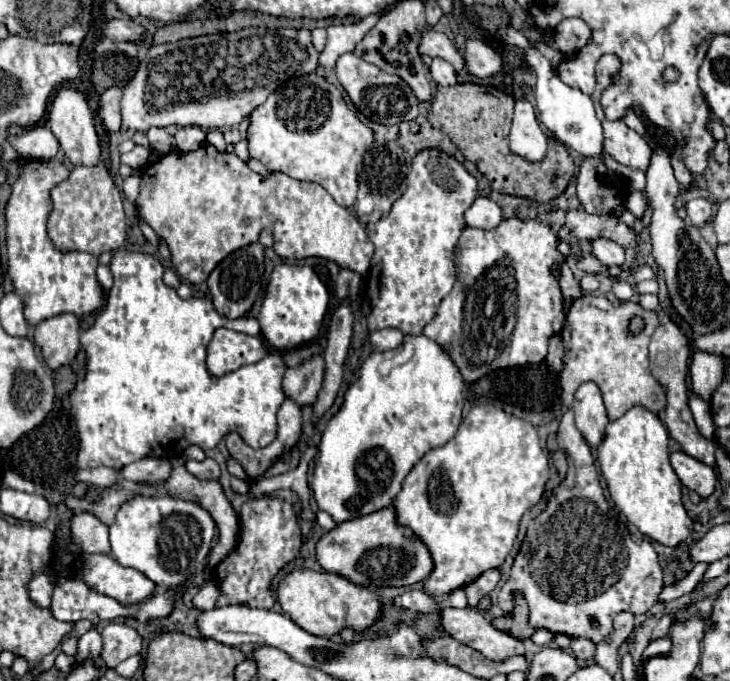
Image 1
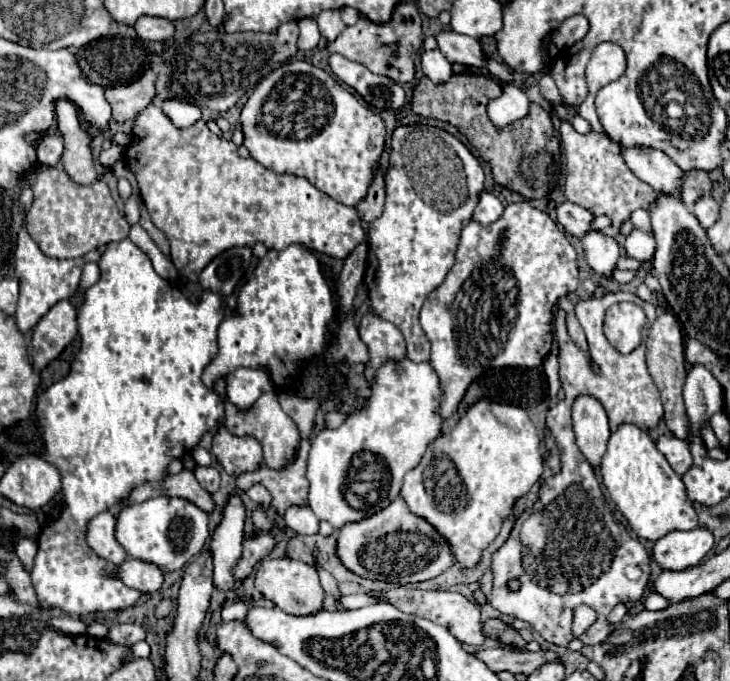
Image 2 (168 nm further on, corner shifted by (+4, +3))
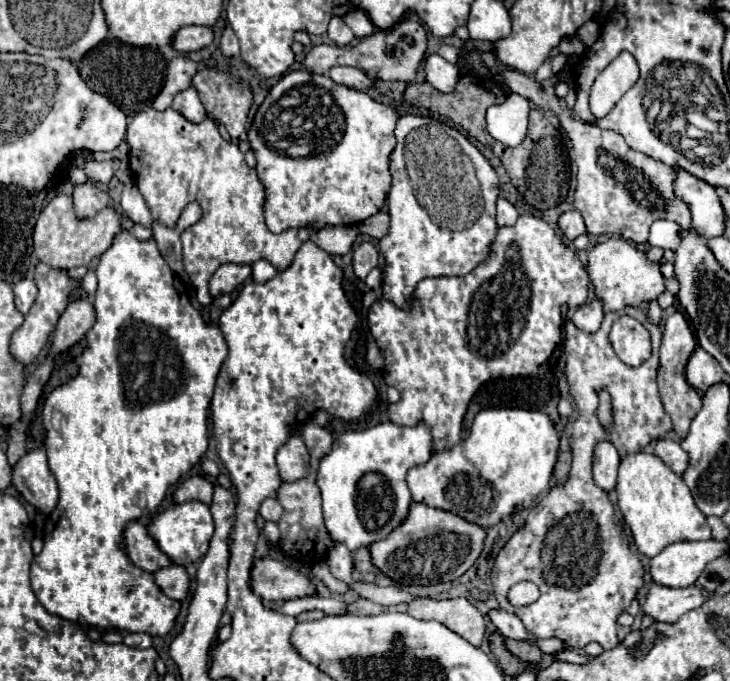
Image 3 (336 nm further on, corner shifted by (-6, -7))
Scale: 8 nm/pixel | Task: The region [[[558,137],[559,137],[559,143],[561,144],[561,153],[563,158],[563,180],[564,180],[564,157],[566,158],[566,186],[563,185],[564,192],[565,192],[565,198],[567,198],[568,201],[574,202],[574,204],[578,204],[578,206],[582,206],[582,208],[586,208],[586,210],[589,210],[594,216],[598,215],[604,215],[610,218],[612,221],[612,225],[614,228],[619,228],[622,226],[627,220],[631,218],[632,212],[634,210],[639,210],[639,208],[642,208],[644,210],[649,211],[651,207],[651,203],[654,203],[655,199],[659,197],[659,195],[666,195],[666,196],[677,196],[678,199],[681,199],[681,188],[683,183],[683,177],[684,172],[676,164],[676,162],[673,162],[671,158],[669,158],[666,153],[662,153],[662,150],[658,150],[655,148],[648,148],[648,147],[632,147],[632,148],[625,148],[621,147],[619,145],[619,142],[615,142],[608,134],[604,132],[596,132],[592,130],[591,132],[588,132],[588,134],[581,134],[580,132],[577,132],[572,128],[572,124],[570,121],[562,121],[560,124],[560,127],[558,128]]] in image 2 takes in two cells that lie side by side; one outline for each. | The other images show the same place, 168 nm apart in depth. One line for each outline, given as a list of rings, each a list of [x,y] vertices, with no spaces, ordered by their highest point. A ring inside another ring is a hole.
[[[562,121],[558,128],[559,143],[563,158],[563,180],[564,180],[564,157],[566,158],[566,186],[563,185],[565,198],[568,201],[582,206],[589,210],[594,216],[604,215],[610,218],[614,228],[619,228],[631,218],[634,210],[642,208],[649,211],[651,203],[659,197],[658,192],[636,177],[622,157],[622,147],[619,142],[615,142],[608,134],[592,130],[588,134],[581,134],[572,128],[570,121]]]
[[[622,147],[622,157],[636,177],[647,182],[658,195],[681,199],[684,172],[662,150],[648,147]]]

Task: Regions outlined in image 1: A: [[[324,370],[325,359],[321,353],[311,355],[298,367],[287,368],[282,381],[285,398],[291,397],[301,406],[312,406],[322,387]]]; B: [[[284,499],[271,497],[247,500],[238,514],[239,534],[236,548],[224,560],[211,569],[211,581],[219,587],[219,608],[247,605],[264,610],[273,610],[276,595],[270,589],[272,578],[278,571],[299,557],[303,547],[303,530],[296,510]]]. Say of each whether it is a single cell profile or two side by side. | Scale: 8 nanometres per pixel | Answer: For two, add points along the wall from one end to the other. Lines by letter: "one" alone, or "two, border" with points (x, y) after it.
A: one
B: one

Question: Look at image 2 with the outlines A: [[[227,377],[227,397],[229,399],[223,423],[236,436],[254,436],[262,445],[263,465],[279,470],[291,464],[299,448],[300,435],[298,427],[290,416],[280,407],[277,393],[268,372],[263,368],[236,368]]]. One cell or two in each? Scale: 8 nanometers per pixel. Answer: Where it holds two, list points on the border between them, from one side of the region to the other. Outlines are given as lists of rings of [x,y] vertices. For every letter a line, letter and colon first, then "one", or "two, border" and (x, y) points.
A: two, border (272, 391), (262, 393), (245, 409), (230, 405)

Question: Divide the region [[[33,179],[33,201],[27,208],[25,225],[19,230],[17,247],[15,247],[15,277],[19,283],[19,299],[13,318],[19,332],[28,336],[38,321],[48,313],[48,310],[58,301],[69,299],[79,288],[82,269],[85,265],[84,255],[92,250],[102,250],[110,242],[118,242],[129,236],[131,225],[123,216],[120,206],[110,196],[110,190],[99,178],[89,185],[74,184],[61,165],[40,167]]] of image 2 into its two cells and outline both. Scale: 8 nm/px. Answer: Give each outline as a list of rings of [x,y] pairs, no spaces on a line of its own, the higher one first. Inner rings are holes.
[[[60,164],[38,169],[40,172],[32,183],[32,205],[25,210],[24,227],[43,254],[54,259],[80,258],[129,236],[131,225],[123,216],[120,206],[116,208],[104,177],[82,186],[74,184]]]
[[[21,227],[17,236],[17,247],[15,247],[15,277],[19,283],[19,299],[13,316],[21,334],[28,336],[56,302],[70,300],[79,288],[84,265],[83,257],[54,259],[46,256],[26,228]]]

